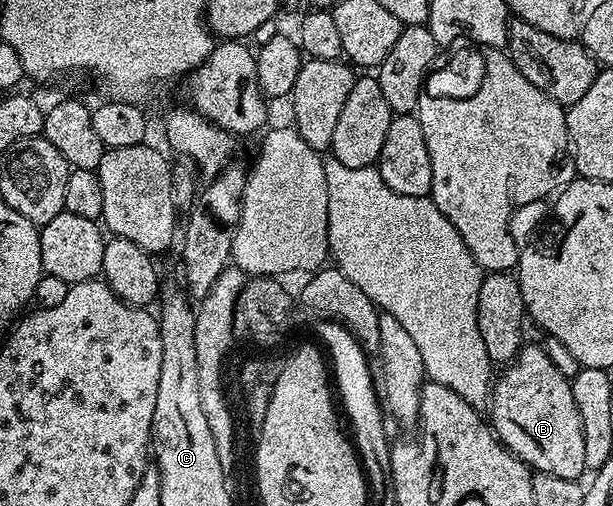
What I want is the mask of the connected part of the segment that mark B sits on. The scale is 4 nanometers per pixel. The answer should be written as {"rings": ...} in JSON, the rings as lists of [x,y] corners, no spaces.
{"rings":[[[524,345],[510,363],[498,372],[491,388],[491,402],[489,404],[489,422],[491,430],[503,443],[508,451],[517,456],[522,463],[527,464],[532,472],[544,471],[553,477],[578,480],[579,474],[587,471],[585,465],[585,433],[581,429],[581,413],[577,409],[577,401],[573,401],[571,380],[566,379],[549,361],[545,349],[541,345]]]}

